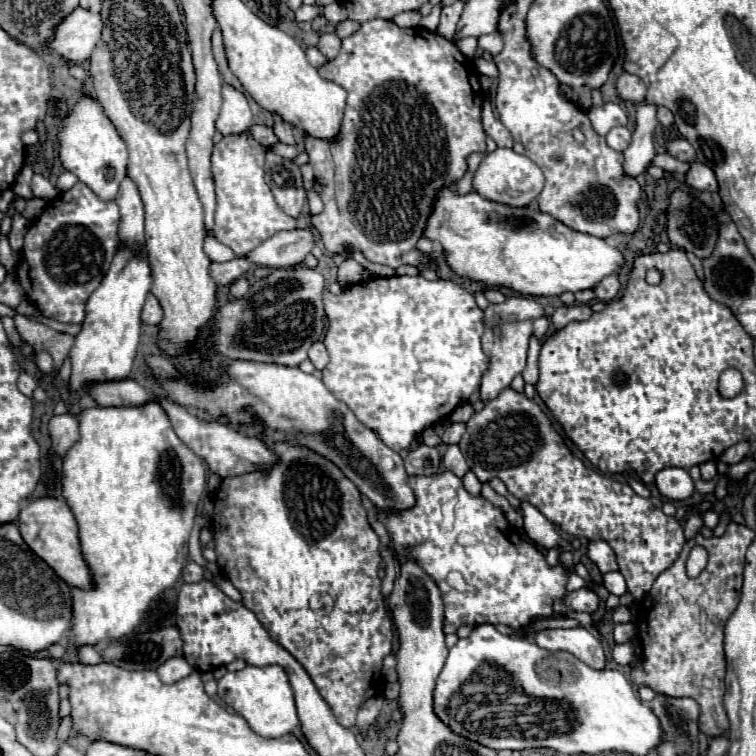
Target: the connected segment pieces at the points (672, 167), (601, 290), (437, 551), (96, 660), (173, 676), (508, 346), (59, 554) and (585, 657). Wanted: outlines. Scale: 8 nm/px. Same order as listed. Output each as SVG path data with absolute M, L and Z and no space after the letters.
M656 154L654 156L654 160L652 160L652 164L656 164L656 166L660 166L662 170L668 170L668 172L678 172L678 174L686 174L688 170L690 170L690 162L682 162L682 160L676 160L674 156L670 156L670 154Z
M606 276L604 280L600 280L600 284L596 284L596 288L592 288L596 298L602 300L602 302L610 302L618 296L618 290L620 290L620 282L616 276Z
M438 472L432 476L410 476L410 486L418 498L416 506L406 512L392 512L384 514L378 512L378 518L386 524L388 534L392 538L392 546L398 552L400 560L414 558L426 568L426 572L438 584L442 598L444 598L444 632L456 632L460 624L506 624L512 628L526 626L538 616L552 616L552 602L556 598L564 600L576 612L594 612L598 608L598 596L588 590L580 588L566 594L568 574L562 570L560 564L550 568L544 560L544 554L536 548L536 544L522 538L516 530L512 530L504 518L504 514L494 508L486 498L478 496L470 500L466 494L462 480L452 472Z
M82 646L82 648L78 648L78 660L82 662L82 664L100 664L102 662L102 656L94 650L94 646Z
M174 656L172 660L166 660L160 668L158 668L158 676L164 684L172 684L178 682L186 676L190 676L194 672L194 668L184 660L184 656Z
M512 296L502 304L490 304L484 312L484 336L482 346L484 352L490 356L488 372L482 378L480 386L480 400L490 402L494 400L504 388L508 388L526 366L526 350L528 350L528 338L532 334L532 322L534 318L542 316L544 310L540 304L536 304L532 298L526 296Z
M44 498L30 502L20 512L20 534L24 542L36 552L66 584L76 586L80 590L94 588L92 572L82 556L80 550L80 538L78 538L78 522L70 510L70 506L64 500L56 498Z
M546 628L534 634L534 642L544 650L564 650L574 654L584 664L602 670L604 668L604 652L600 642L586 628Z

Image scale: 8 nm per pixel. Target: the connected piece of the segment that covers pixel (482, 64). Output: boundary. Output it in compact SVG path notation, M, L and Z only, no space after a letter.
M478 58L475 61L475 67L480 75L485 75L493 79L498 78L498 69L496 65L493 65L492 61L487 61L483 58Z

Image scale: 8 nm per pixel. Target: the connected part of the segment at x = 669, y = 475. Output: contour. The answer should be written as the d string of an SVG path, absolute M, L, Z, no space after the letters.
M666 468L656 474L656 486L670 500L686 500L694 494L694 482L682 468Z

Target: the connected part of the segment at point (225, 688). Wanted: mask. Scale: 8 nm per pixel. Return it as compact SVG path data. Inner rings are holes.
M246 666L238 672L226 672L218 680L218 696L246 718L250 728L262 738L280 738L298 726L292 686L280 666Z

